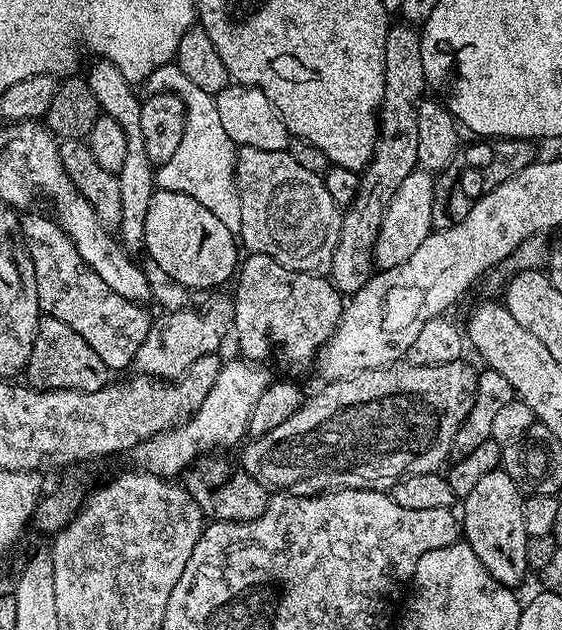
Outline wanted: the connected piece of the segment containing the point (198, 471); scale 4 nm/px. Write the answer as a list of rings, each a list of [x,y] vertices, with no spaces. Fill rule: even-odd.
[[[206,454],[194,460],[183,473],[183,486],[191,494],[191,498],[195,498],[195,502],[206,518],[226,520],[227,522],[252,522],[257,520],[259,514],[263,514],[263,510],[267,510],[271,499],[270,489],[255,478],[251,478],[251,474],[247,474],[247,470],[243,470],[240,463],[233,461],[232,464],[229,460],[216,460],[215,457],[216,455]]]

